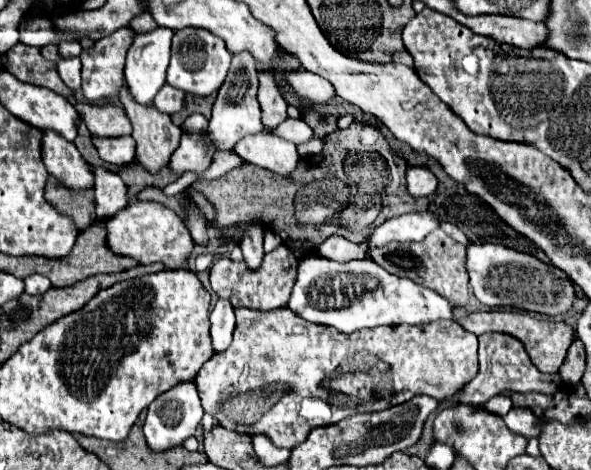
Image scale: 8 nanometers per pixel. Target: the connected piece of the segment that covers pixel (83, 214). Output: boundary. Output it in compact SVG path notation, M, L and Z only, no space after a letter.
M58 179L46 181L44 197L62 213L70 215L78 229L86 229L96 221L96 207L94 207L94 187L86 193L72 193L66 187L58 187Z

